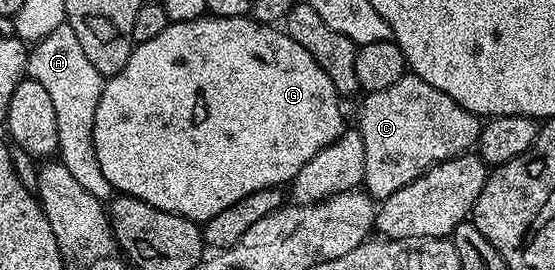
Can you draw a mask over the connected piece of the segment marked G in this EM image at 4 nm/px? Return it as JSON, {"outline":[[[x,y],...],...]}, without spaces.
{"outline":[[[204,16],[188,22],[172,22],[165,28],[165,32],[161,32],[161,36],[138,43],[132,50],[125,68],[104,81],[93,124],[93,147],[96,149],[102,175],[111,185],[112,191],[140,198],[145,200],[145,204],[153,204],[153,208],[180,214],[183,218],[192,218],[194,222],[202,224],[217,216],[217,212],[225,212],[229,204],[237,204],[237,200],[253,192],[279,188],[290,183],[291,179],[297,176],[299,169],[309,164],[313,156],[317,156],[317,152],[321,152],[343,135],[345,123],[339,102],[341,96],[333,88],[333,80],[325,76],[325,68],[321,68],[321,64],[317,64],[317,60],[313,60],[313,56],[309,56],[309,52],[305,52],[305,48],[301,48],[297,40],[290,38],[286,29],[276,28],[265,22],[256,22],[250,16]]]}

